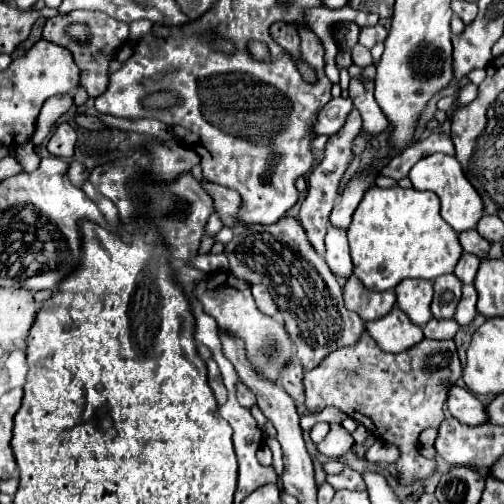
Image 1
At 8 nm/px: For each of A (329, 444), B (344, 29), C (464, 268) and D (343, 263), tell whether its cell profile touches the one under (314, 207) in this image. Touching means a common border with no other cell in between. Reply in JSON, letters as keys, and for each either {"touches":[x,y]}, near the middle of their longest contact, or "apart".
{"A":"apart","B":"apart","C":"apart","D":{"touches":[324,240]}}

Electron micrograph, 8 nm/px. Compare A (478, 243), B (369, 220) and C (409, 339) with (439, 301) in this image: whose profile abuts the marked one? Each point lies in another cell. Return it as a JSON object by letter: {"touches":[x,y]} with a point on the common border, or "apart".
{"A":"apart","B":{"touches":[442,274]},"C":"apart"}

